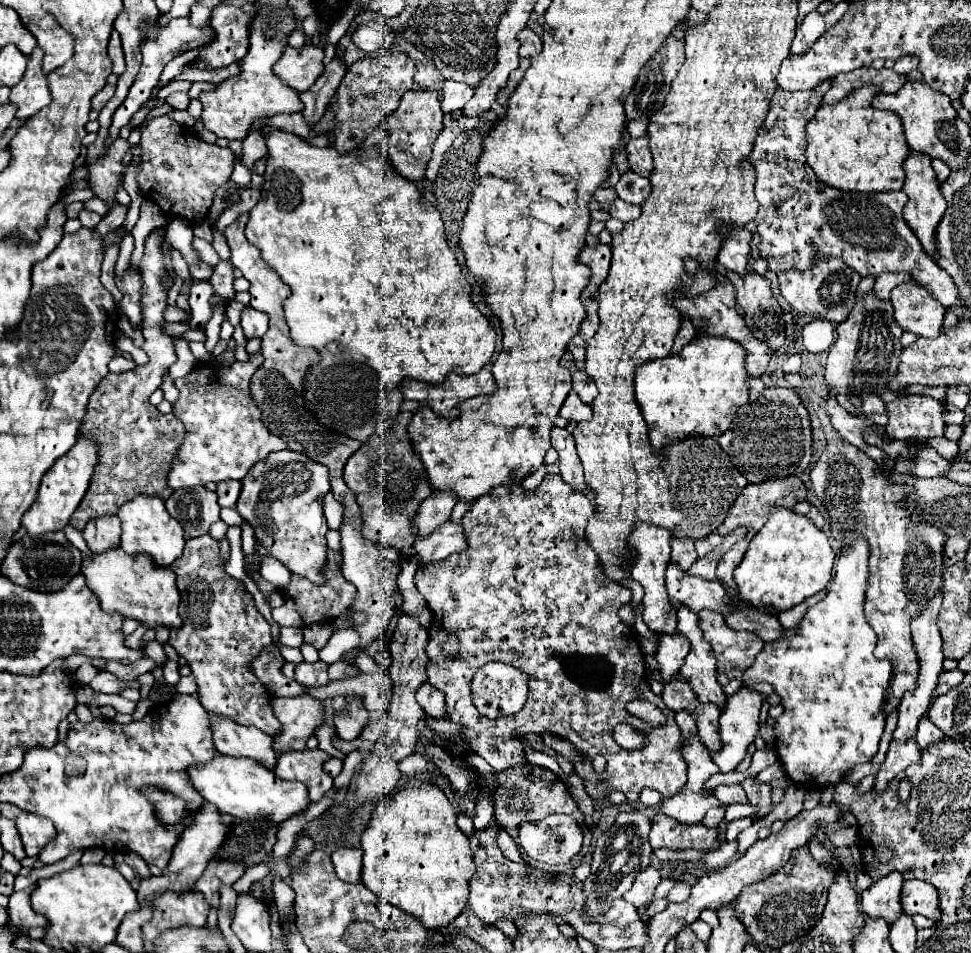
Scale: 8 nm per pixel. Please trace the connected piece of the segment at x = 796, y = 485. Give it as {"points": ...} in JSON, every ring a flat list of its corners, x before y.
{"points":[[792,476,792,478,778,478,778,480,766,480,766,482,760,482,760,484,748,484,742,494,738,496,738,500,734,502,732,510,728,512,728,518,724,520,724,524,716,530,718,534,722,536,728,536,728,532,732,532,734,528,740,528,740,526,746,526,748,530,760,530,768,516,770,516,770,506,784,506,784,508,792,508,794,504,806,500,806,486,802,484,802,480,798,476]]}

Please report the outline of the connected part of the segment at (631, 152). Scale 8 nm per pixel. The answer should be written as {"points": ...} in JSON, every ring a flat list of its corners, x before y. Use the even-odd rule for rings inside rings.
{"points":[[648,136,630,140,630,142,626,144,626,156,628,156,628,162,630,162,630,166,632,166,632,170,634,170,636,174,650,176,654,164,652,164,650,148,648,148]]}

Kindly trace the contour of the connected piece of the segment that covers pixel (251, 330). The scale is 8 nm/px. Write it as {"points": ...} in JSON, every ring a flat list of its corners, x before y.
{"points":[[250,306,244,308,242,312,242,322,240,322,246,340,250,338,262,338,262,334,268,330,268,316,264,312,258,312]]}

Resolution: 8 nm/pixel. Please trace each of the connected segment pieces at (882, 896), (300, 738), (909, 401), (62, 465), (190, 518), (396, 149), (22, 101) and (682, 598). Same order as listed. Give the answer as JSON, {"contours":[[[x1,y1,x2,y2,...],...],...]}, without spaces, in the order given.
{"contours":[[[890,872,882,880,874,882,860,894,862,910,868,918,884,918,888,924,896,922,896,918,904,912,900,906,900,890,902,876,898,872]],[[310,696,272,698,272,710,282,724,280,734,274,736,272,748,276,754,304,750,308,736,312,736,324,720,322,702]],[[922,394,900,396,888,404,886,432,896,440,928,440,944,432,944,404]],[[80,438,76,446,68,454,64,454,64,458,58,458,54,466,44,474,40,482,40,490,36,494,36,502,22,516,22,528,26,528,28,536,40,536,46,532,64,530,70,524,70,516,78,508,90,484,90,476,96,466,96,446,98,446,96,442]],[[180,488,180,490,174,490,172,496,166,500,166,510,170,512,172,518,176,518,182,524,188,538,208,534,210,524,220,520,218,496,216,496,216,492,208,492,206,488]],[[420,90,404,94,400,106,388,118,384,118,384,130,388,132,388,144,384,148,384,154,392,160,392,166,396,168,398,174,402,174,412,182,424,178,426,164,432,156,432,144,442,130,442,118,444,112,440,108,440,94,436,90]],[[34,48,34,52,28,58,28,68,26,68,24,78,16,86,12,86,10,102,18,106,16,118,20,118,20,120,28,120,30,116,34,116,38,110,48,106,48,102,50,102,46,74,40,68,42,54,44,52,40,48]],[[670,564,666,570,666,586,674,610,682,604,696,612,708,608,720,614,728,614,732,610,732,602,728,602,728,592,718,580,710,582,698,576,690,576,682,572,676,564]]]}

